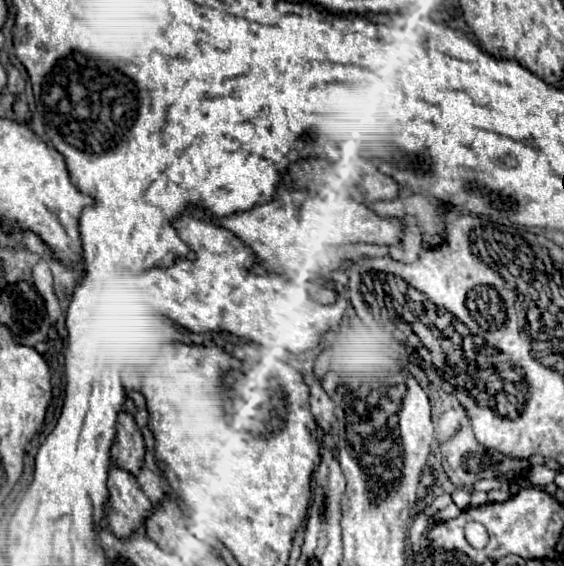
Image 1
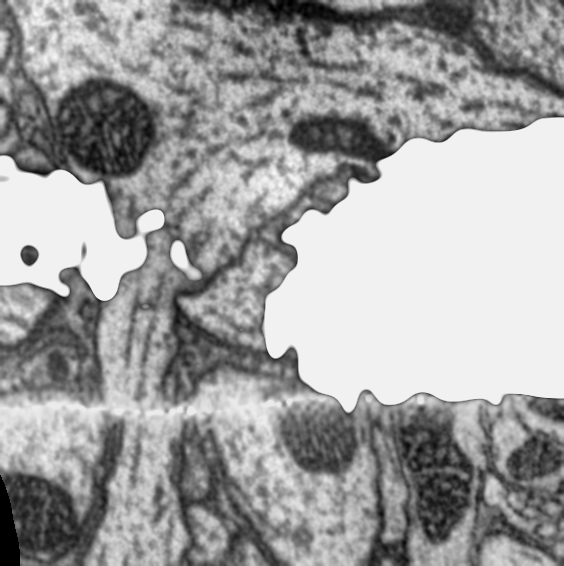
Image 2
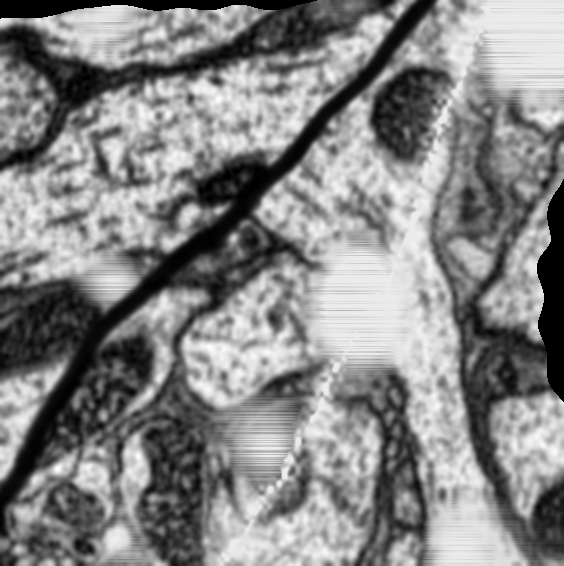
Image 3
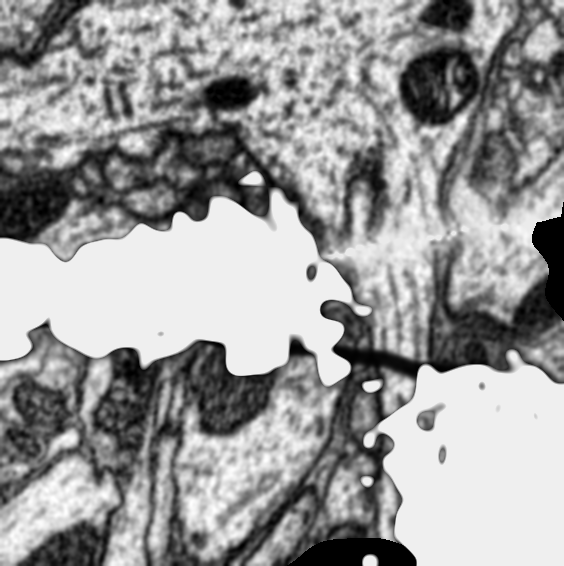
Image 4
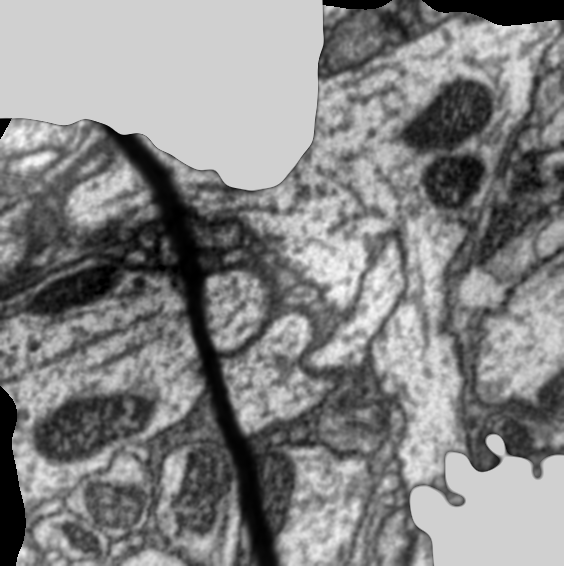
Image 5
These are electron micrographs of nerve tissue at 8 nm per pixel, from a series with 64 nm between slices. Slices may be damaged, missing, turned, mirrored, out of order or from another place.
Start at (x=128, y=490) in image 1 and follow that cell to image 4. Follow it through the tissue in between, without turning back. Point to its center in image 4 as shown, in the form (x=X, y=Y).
(x=347, y=500)

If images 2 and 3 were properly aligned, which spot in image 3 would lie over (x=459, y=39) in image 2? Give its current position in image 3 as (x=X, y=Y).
(x=78, y=104)

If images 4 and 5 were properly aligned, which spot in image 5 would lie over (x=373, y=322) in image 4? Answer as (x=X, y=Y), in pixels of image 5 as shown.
(x=402, y=403)

